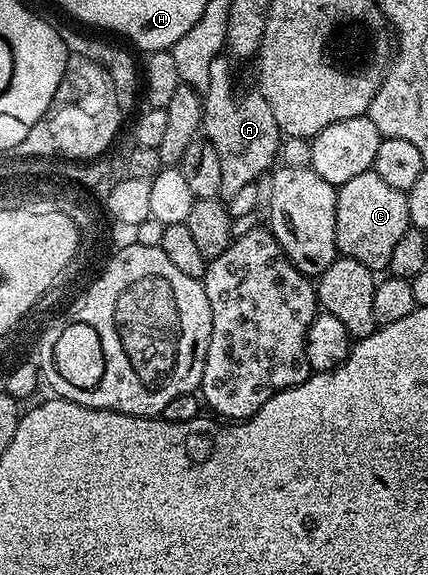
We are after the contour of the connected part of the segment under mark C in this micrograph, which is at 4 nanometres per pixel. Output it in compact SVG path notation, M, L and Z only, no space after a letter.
M373 169L365 170L360 176L352 176L352 180L337 187L337 191L336 244L339 255L360 260L360 264L369 270L385 271L400 236L411 229L406 191L392 188L392 184L384 184L384 180L380 180Z

